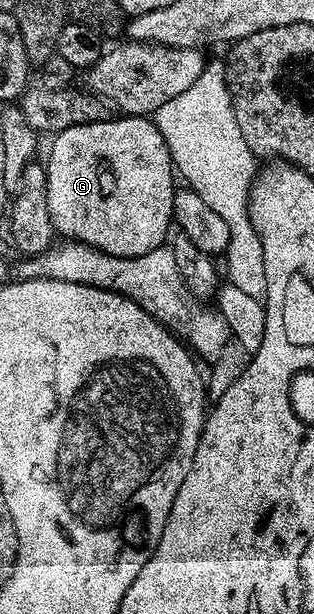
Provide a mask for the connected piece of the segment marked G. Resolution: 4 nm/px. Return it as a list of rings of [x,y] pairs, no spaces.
[[[118,115],[108,121],[77,125],[60,131],[53,141],[44,168],[46,203],[55,234],[121,257],[148,255],[148,251],[167,244],[174,221],[176,170],[168,143],[149,116]]]

